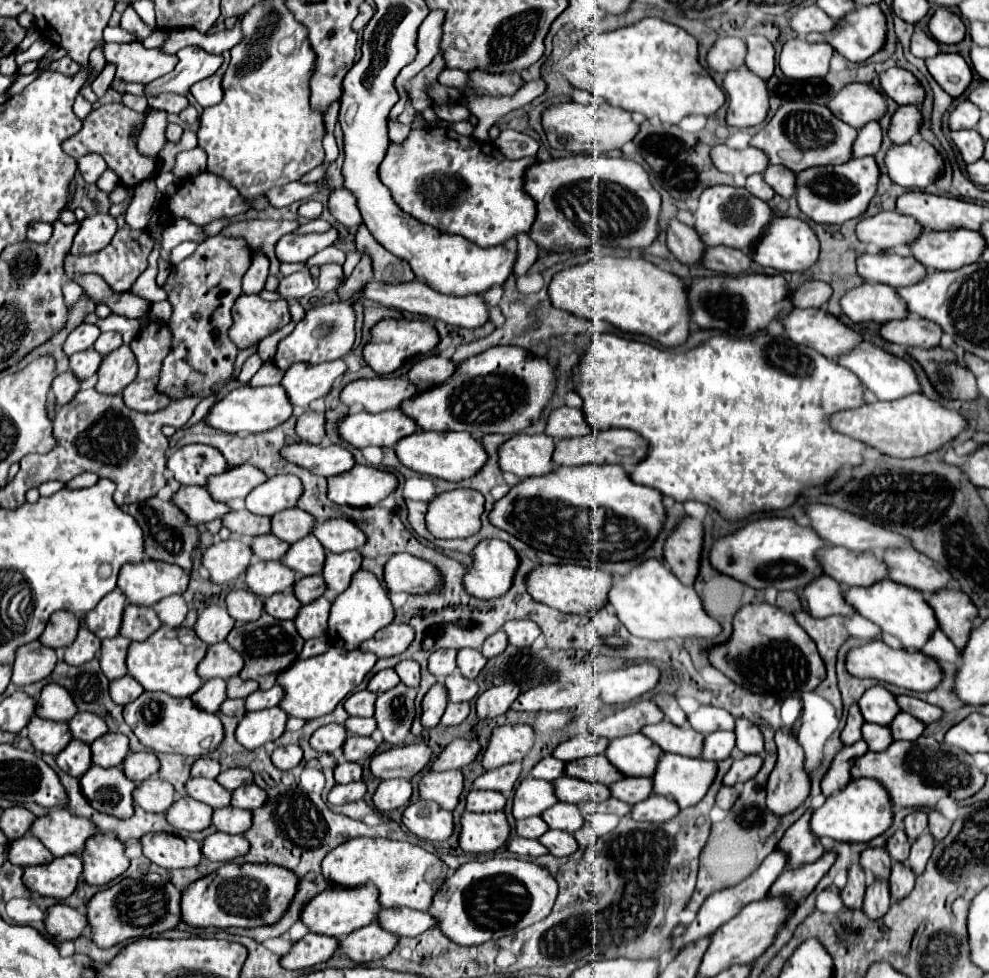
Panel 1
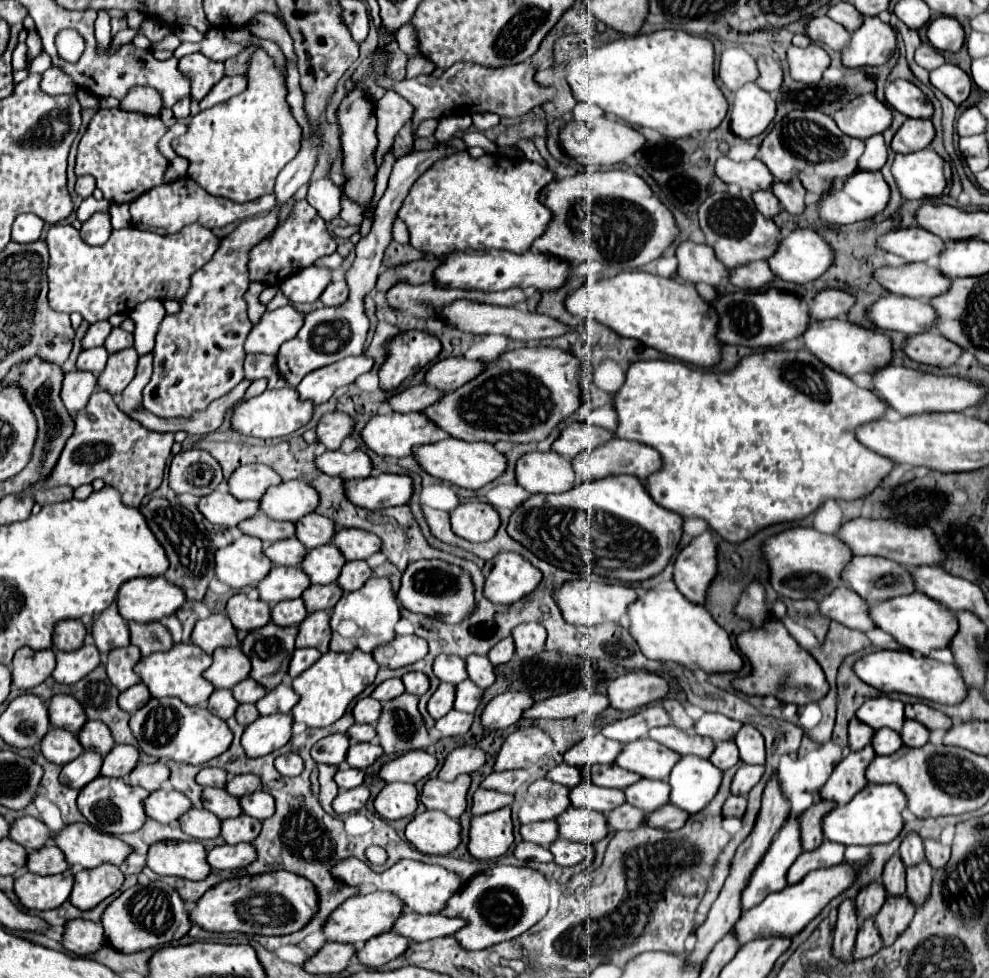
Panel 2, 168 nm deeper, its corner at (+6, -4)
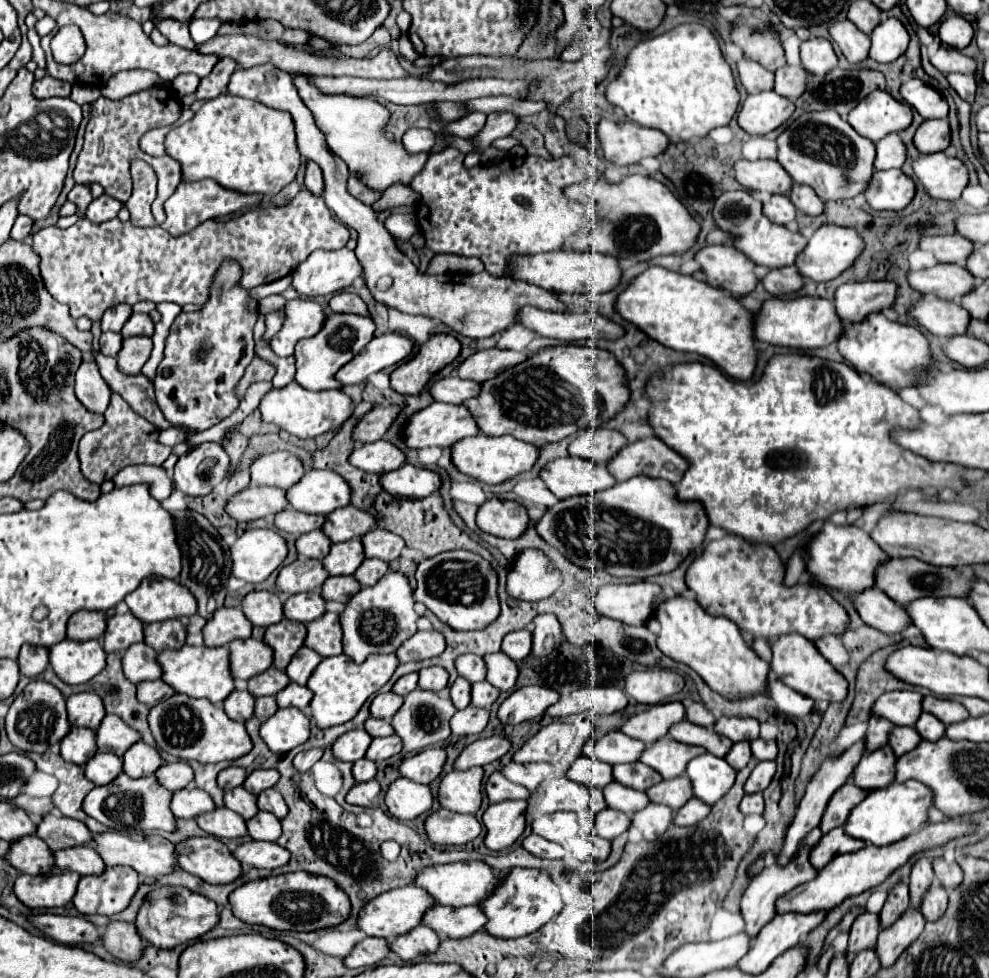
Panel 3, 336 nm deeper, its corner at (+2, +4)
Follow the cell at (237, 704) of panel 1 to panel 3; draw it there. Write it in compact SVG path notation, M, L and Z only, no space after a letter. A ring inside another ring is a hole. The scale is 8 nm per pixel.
M261 696L261 698L255 700L255 716L261 722L267 720L267 716L275 714L275 710L277 710L277 702L275 702L273 696Z

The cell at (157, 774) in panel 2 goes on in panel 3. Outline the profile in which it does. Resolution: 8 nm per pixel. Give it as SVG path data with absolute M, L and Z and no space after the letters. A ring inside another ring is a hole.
M167 762L155 770L155 778L159 778L159 784L163 784L167 790L175 792L193 782L193 770L187 762Z

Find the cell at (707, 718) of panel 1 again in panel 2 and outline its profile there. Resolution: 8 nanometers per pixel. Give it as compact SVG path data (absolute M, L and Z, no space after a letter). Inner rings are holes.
M705 714L695 722L695 732L699 736L707 736L713 742L723 742L723 740L733 740L735 734L741 730L743 722L731 720L723 714Z

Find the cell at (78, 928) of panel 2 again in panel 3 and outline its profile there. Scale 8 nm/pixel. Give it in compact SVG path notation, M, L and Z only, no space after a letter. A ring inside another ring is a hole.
M109 922L101 934L101 946L123 962L137 960L145 948L135 926L129 922Z

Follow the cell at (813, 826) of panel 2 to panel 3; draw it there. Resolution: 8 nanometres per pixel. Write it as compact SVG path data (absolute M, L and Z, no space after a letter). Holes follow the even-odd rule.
M845 782L835 794L833 798L829 800L825 812L823 812L823 818L821 818L821 824L819 824L819 830L823 834L831 832L833 828L839 828L845 824L851 808L855 804L859 804L859 800L863 800L863 796L867 796L867 790L861 790L861 788L855 788L855 784L851 782Z

